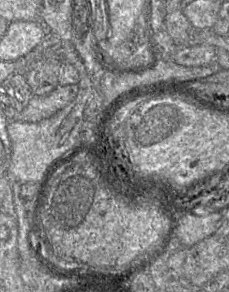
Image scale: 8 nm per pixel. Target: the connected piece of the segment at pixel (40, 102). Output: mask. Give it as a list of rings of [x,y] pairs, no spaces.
[[[57,85],[43,96],[32,95],[28,104],[18,113],[18,119],[25,122],[38,122],[49,118],[66,107],[77,95],[78,85]]]

